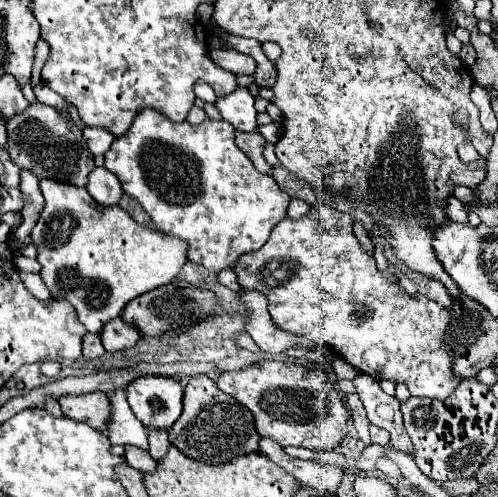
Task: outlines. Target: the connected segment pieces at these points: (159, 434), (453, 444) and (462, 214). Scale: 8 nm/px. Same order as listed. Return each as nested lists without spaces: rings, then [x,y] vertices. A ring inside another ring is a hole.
[[[149,427],[149,453],[155,461],[163,459],[165,453],[167,453],[167,445],[169,445],[169,439],[167,439],[167,431],[165,429],[157,429],[157,427]]]
[[[463,383],[445,401],[411,397],[401,403],[405,429],[415,445],[417,467],[435,481],[469,479],[481,465],[463,465]]]
[[[453,195],[447,199],[447,215],[451,221],[459,221],[459,223],[467,223],[467,209],[463,203],[459,203]]]

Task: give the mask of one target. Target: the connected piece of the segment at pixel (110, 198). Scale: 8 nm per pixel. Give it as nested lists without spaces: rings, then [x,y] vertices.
[[[95,167],[89,173],[87,191],[95,201],[99,201],[99,205],[115,205],[123,195],[119,179],[105,167]]]

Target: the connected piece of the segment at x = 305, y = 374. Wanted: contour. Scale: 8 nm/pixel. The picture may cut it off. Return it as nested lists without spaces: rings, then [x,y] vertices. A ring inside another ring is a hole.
[[[263,359],[245,369],[221,373],[217,387],[253,413],[255,429],[261,437],[269,437],[281,447],[297,445],[315,451],[335,451],[347,435],[349,411],[323,367]]]

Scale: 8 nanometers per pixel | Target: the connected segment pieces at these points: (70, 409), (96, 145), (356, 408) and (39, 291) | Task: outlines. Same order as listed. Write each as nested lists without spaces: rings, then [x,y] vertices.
[[[81,393],[59,397],[63,415],[69,419],[83,421],[99,431],[107,431],[107,421],[111,417],[111,403],[105,393]]]
[[[85,127],[83,137],[93,155],[105,155],[115,139],[115,135],[111,135],[111,131],[107,131],[103,127]]]
[[[347,395],[347,405],[349,405],[349,411],[351,411],[351,417],[353,417],[353,423],[355,423],[355,429],[359,433],[359,439],[365,443],[365,445],[371,445],[371,437],[369,437],[369,419],[365,415],[365,407],[359,399],[359,395]]]
[[[19,271],[19,277],[21,277],[23,285],[27,287],[27,291],[31,291],[35,297],[39,297],[39,299],[51,299],[51,297],[53,297],[53,295],[49,293],[47,285],[43,283],[43,279],[41,279],[39,275],[35,275],[35,273],[25,273],[25,271]]]

